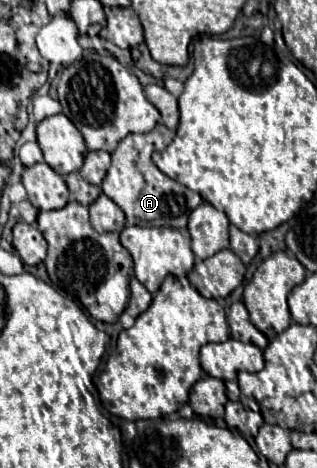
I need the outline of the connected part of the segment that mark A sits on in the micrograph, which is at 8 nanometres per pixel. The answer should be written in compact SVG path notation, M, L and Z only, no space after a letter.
M158 123L148 135L126 135L112 151L112 165L102 181L102 191L124 211L126 225L166 225L184 229L188 215L202 203L202 197L164 175L150 159L154 151L162 151L172 139L172 129Z

